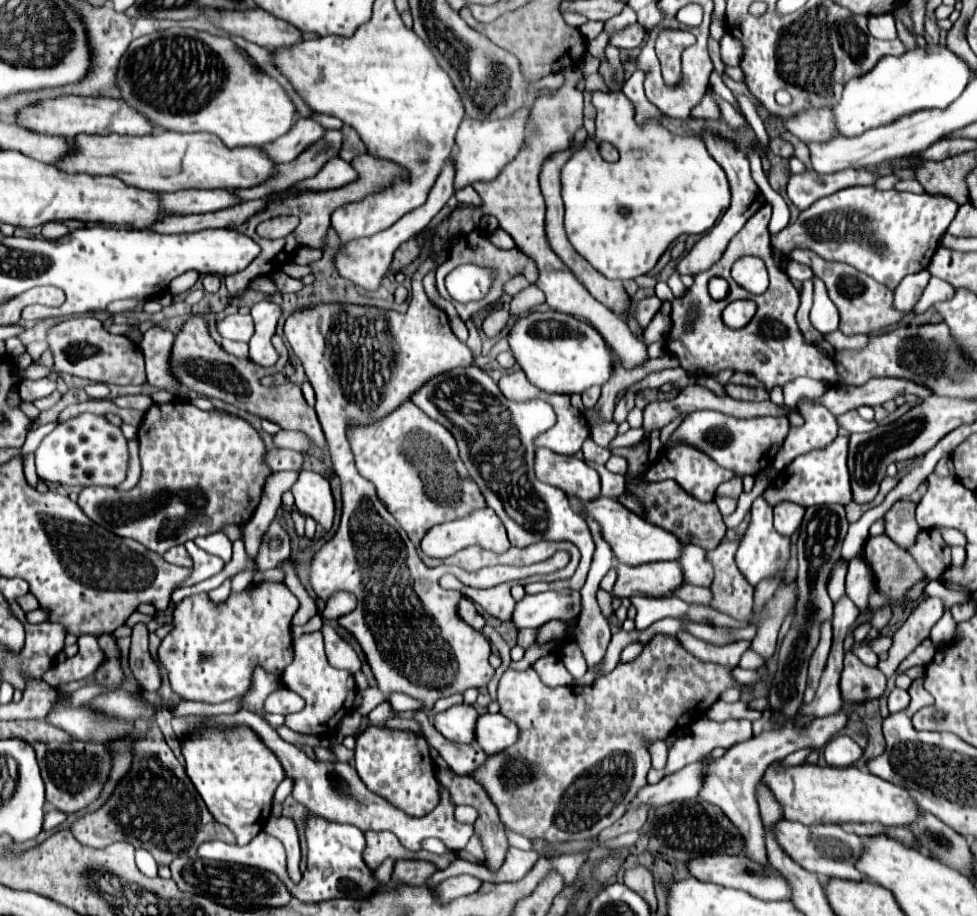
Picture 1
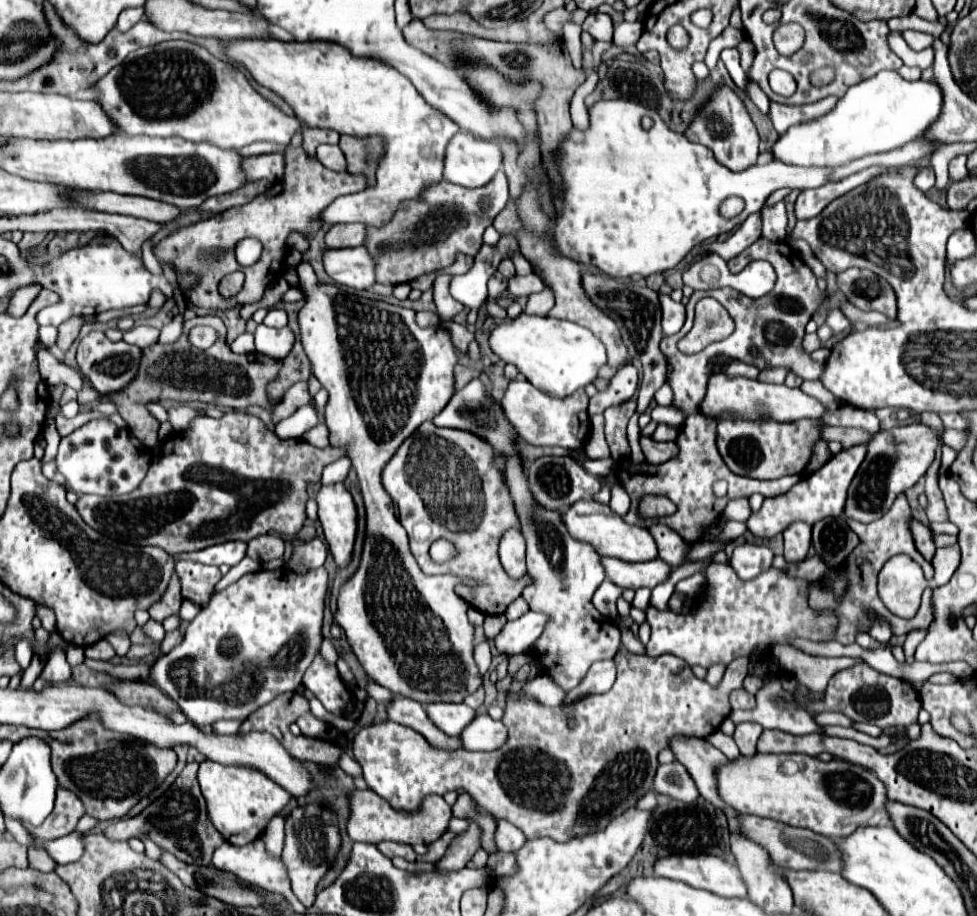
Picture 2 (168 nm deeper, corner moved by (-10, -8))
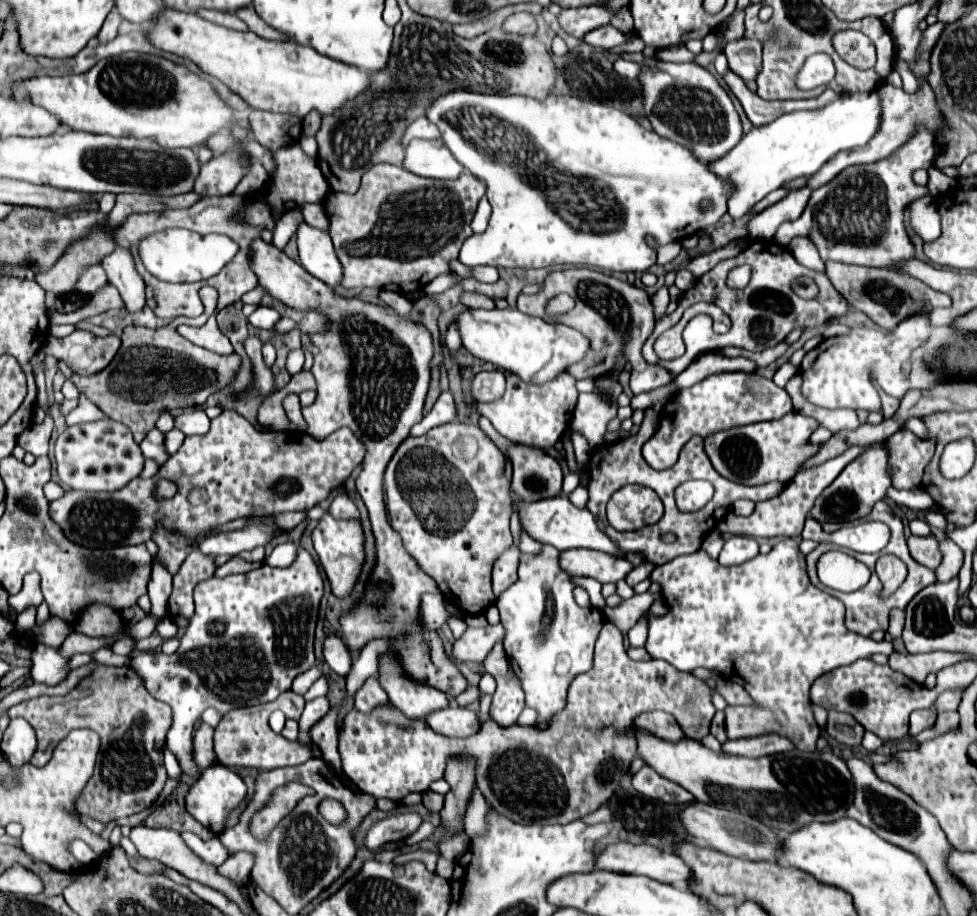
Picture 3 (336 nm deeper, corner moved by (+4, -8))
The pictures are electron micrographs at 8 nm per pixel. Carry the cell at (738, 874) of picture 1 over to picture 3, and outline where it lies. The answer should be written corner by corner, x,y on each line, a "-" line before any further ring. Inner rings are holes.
630,843
606,847
596,857
596,867
614,873
646,875
678,887
688,887
694,881
694,871
676,853
664,853
656,847
632,847

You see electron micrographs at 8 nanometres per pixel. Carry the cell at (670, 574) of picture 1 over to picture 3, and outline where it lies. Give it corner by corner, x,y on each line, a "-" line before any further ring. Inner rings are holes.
564,551
560,555
560,565
574,577
592,577
600,583
618,583
636,567
624,557
598,551

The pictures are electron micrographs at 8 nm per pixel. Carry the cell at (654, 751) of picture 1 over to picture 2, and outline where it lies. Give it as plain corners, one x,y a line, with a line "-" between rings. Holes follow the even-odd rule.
668,763
658,767
654,777
654,791
658,795
666,795
682,803
694,803
700,797
696,783
686,773
686,767
678,763

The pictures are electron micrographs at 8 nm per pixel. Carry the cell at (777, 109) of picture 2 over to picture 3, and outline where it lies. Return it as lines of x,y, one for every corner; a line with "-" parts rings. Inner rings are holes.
728,71
724,81
728,83
730,91
736,95
736,99
742,103
744,111
746,111
746,117
756,125
766,125
766,123
772,123
774,119
778,119
780,115
784,113
790,113
790,111
798,111
798,109
816,109
816,107
824,107
824,103
836,99
836,93
832,89
826,89
822,95
814,97
814,99
804,99
804,101
764,101
760,99
754,91
746,89
744,81

